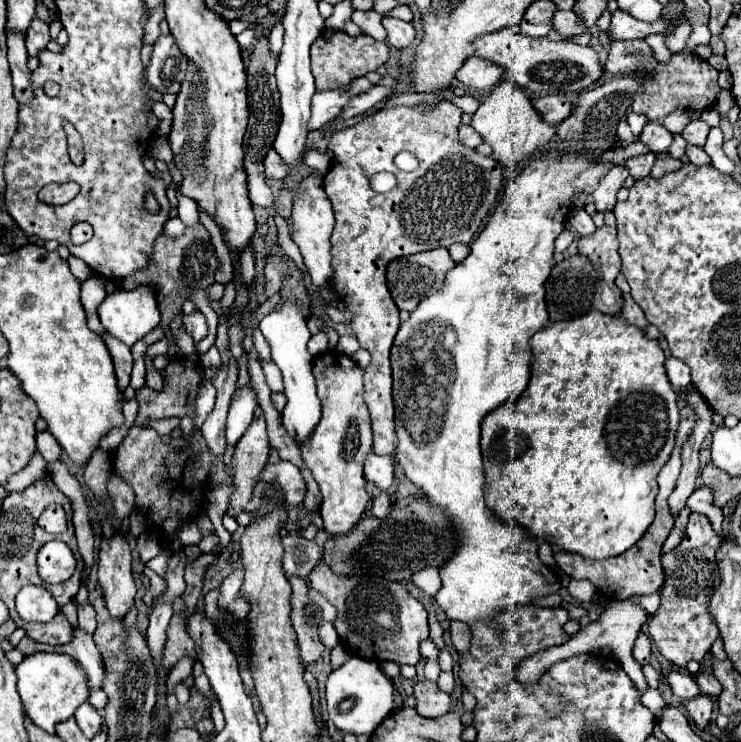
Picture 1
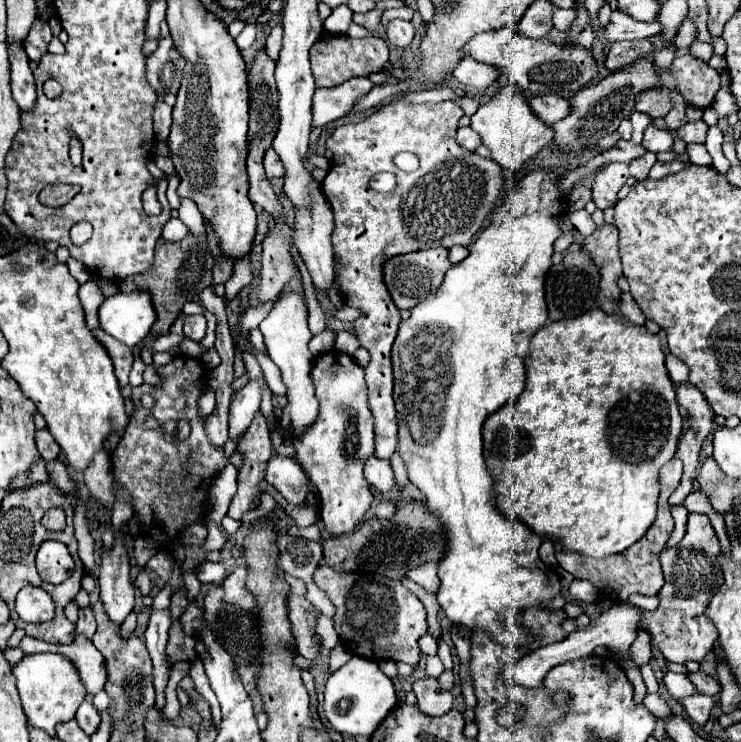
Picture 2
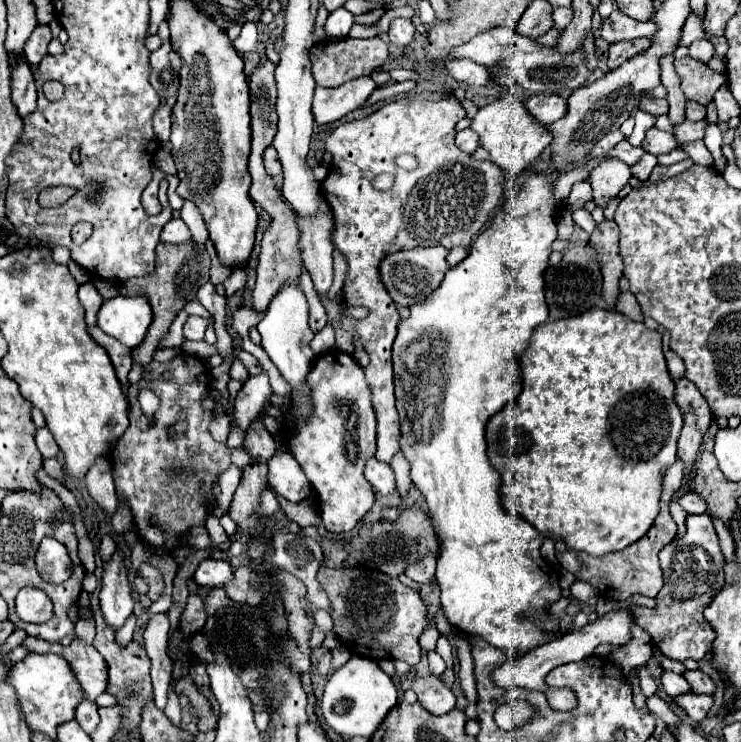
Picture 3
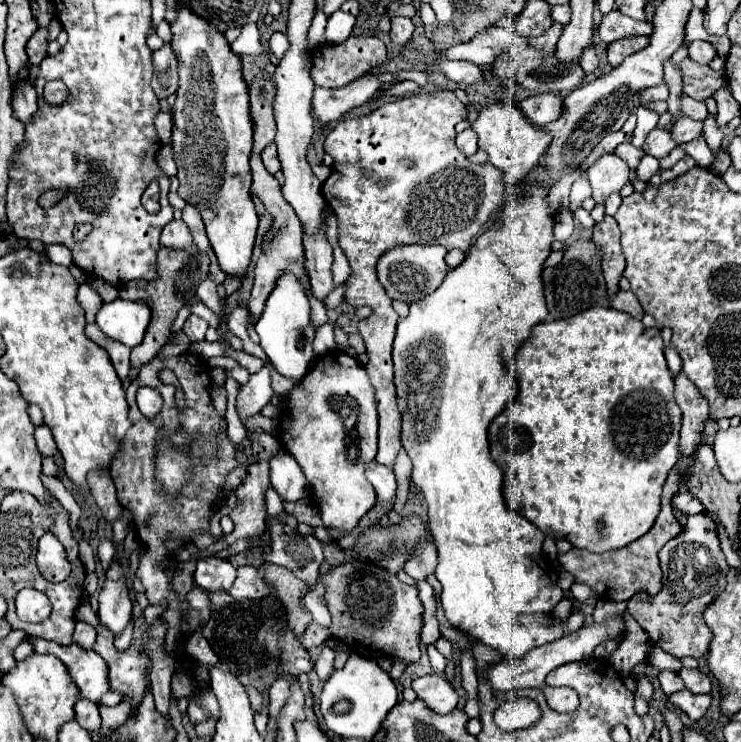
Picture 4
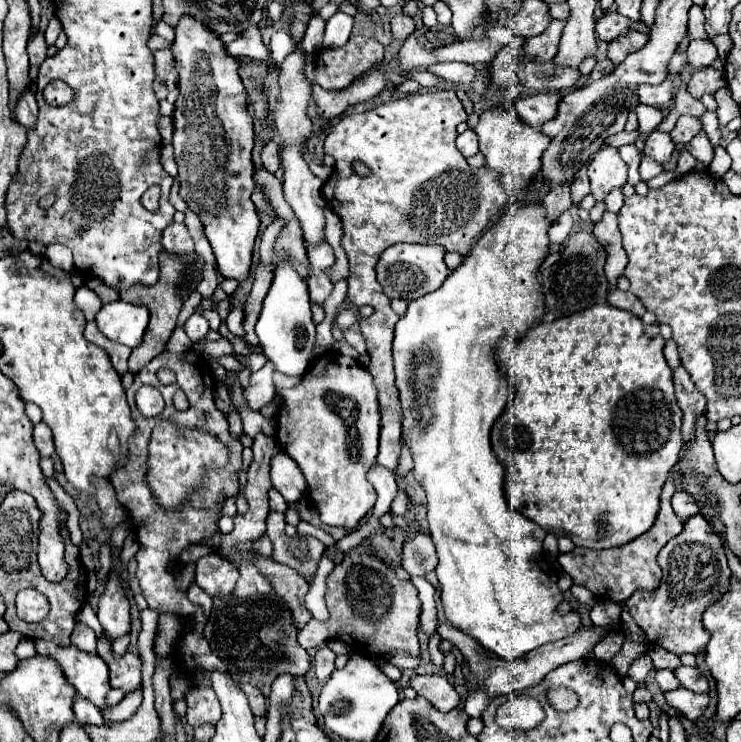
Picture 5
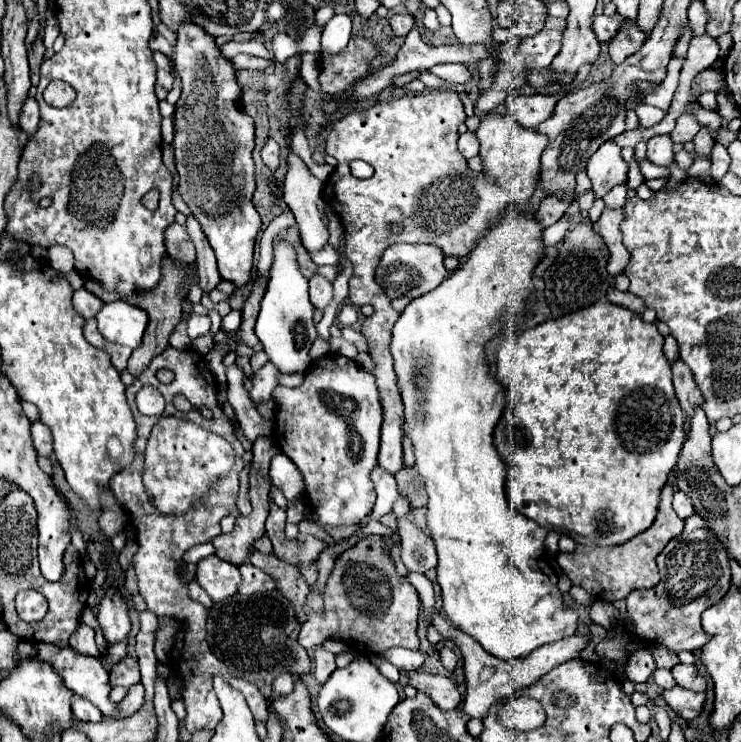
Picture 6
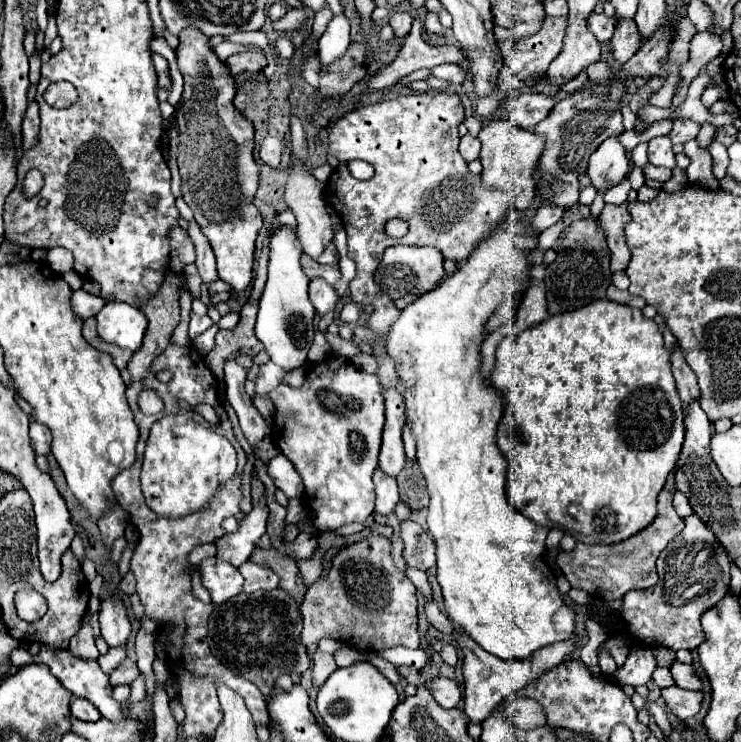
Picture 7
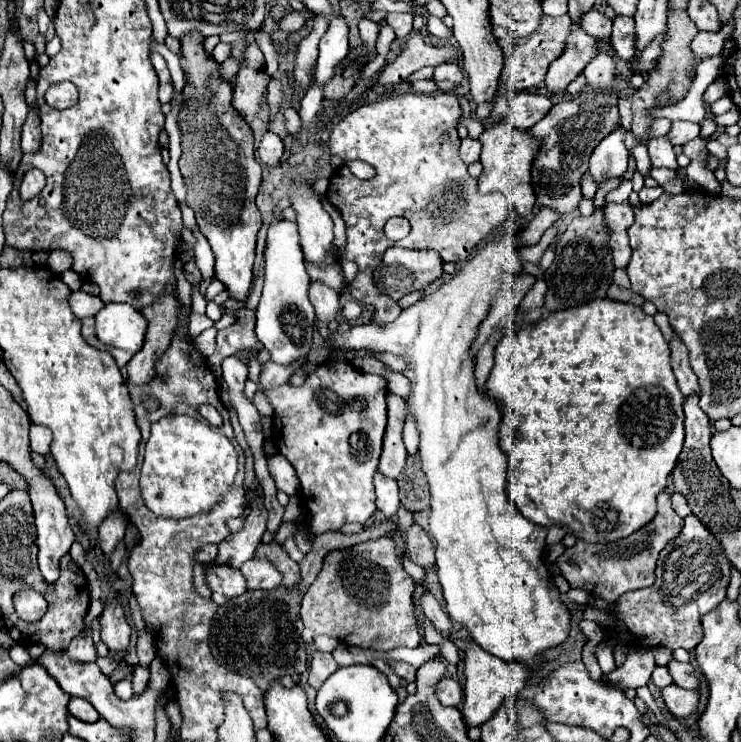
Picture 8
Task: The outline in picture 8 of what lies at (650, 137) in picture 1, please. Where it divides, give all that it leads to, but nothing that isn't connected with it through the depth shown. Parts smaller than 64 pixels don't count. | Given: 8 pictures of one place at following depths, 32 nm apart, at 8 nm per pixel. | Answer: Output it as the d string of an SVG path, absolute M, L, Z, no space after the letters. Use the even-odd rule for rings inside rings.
M664 136L664 138L652 138L648 140L648 154L650 154L650 162L652 166L660 168L672 168L676 170L678 164L676 164L676 154L672 150L672 144L670 140Z

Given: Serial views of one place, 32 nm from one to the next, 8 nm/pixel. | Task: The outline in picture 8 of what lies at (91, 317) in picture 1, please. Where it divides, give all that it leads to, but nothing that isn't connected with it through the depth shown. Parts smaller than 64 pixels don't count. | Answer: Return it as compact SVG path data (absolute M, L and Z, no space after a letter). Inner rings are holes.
M78 290L70 294L70 306L78 318L86 318L86 316L96 316L102 310L104 302L98 296L90 296L84 290Z

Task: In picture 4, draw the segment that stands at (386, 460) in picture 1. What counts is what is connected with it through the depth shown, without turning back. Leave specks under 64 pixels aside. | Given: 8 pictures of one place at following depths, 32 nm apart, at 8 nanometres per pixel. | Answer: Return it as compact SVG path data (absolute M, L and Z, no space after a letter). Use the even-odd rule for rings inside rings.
M372 460L368 464L368 468L366 468L366 478L374 486L374 490L378 494L378 500L386 508L386 502L390 498L394 498L394 494L396 494L396 478L394 478L392 468L384 466L384 464L378 464L376 460Z

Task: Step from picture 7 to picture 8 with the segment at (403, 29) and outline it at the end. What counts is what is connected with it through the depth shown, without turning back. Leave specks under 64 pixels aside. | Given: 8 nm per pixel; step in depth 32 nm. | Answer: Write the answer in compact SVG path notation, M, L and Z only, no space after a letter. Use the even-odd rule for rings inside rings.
M390 12L386 16L386 24L390 24L396 32L396 38L406 38L412 32L412 14L400 14L400 12Z

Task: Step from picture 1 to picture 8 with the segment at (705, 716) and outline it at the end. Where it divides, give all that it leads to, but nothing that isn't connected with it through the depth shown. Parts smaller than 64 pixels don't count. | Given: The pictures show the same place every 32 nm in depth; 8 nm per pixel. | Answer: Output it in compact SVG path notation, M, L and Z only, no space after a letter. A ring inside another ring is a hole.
M676 684L662 688L662 698L666 702L666 708L678 716L678 718L686 718L690 714L694 714L698 710L698 700L700 694L696 690L684 690Z

